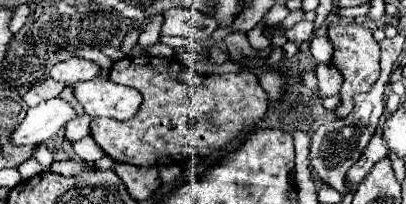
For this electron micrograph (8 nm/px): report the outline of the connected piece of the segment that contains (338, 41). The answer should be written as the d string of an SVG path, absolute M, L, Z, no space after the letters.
M335 21L329 25L327 31L329 39L333 41L335 53L331 59L331 65L341 73L343 77L343 85L339 89L339 97L341 103L333 109L333 113L343 119L353 111L353 97L359 93L367 93L373 83L379 77L379 43L373 39L371 31L367 27L361 27L357 23L343 23L343 21Z

